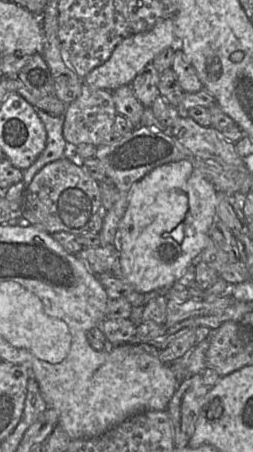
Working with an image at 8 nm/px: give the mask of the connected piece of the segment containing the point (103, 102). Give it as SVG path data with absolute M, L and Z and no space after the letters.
M83 84L81 94L67 106L63 136L70 147L80 144L101 146L113 139L112 131L117 112L112 92Z

